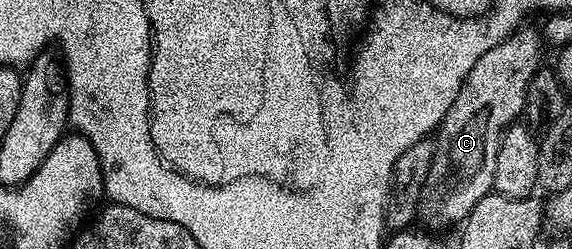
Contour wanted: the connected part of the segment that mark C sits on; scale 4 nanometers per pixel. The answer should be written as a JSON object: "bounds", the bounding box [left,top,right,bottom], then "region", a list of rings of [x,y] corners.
{"bounds":[420,27,544,230],"region":[[[518,27],[504,42],[492,46],[488,54],[483,54],[472,66],[464,86],[456,102],[452,102],[452,110],[444,114],[442,123],[436,132],[436,147],[434,158],[428,168],[424,199],[420,204],[420,216],[427,220],[429,227],[434,230],[446,228],[449,224],[461,225],[466,215],[480,202],[480,198],[491,195],[496,174],[496,154],[500,150],[500,142],[507,128],[523,115],[526,107],[526,87],[532,82],[532,74],[540,67],[538,59],[542,56],[544,41],[537,27]]]}

